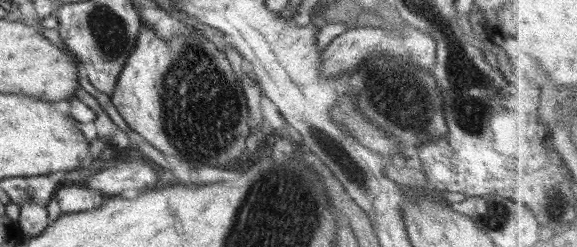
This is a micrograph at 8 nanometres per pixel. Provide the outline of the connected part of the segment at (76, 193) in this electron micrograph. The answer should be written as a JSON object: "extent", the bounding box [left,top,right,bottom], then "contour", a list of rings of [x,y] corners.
{"extent":[54,184,107,214],"contour":[[[74,184],[59,187],[54,197],[57,198],[62,214],[69,214],[99,208],[99,205],[103,205],[106,201],[107,196],[99,190],[95,191],[95,189]]]}

